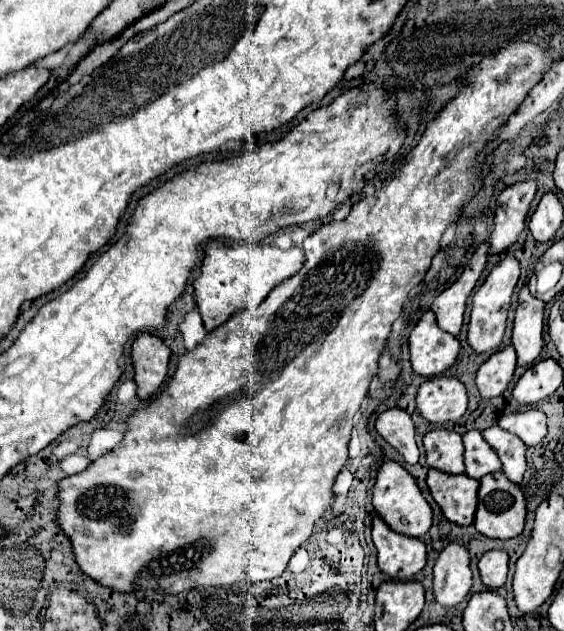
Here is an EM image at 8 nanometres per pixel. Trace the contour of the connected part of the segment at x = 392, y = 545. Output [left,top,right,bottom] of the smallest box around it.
[373,516,427,580]

